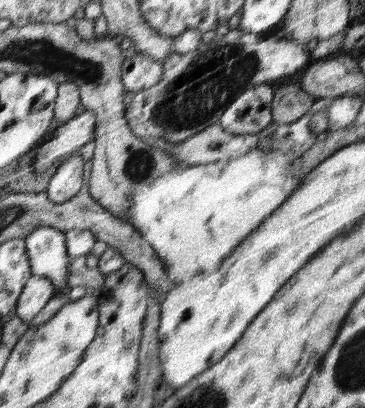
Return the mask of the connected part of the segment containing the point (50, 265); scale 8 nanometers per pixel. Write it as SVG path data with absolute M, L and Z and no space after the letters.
M40 226L25 238L25 242L33 276L50 279L51 283L55 284L55 292L62 294L62 290L67 288L67 267L70 266L71 257L67 250L65 233L52 226Z

